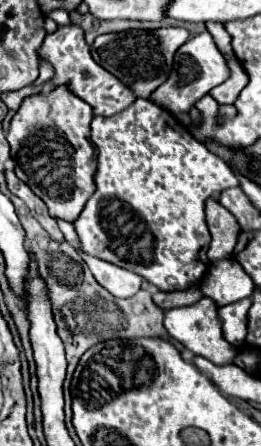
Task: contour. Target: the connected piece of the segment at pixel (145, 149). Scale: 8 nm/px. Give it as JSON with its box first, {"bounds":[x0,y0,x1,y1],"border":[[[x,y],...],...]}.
{"bounds":[73,97,239,291],"border":[[[143,97],[135,99],[125,111],[113,117],[93,117],[91,139],[99,151],[95,193],[73,221],[81,251],[141,275],[159,287],[159,291],[185,289],[197,283],[207,269],[207,249],[211,241],[205,223],[205,199],[225,187],[237,187],[239,179],[235,173],[169,111]]]}

